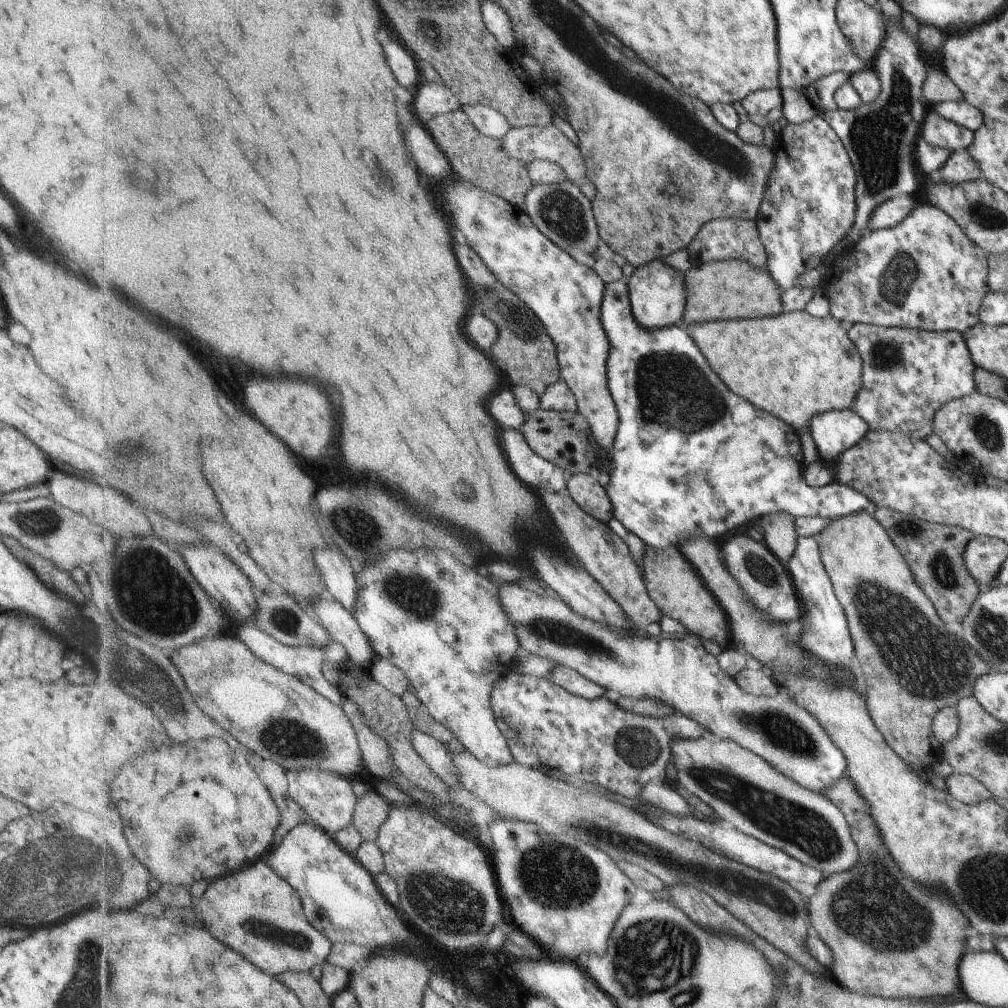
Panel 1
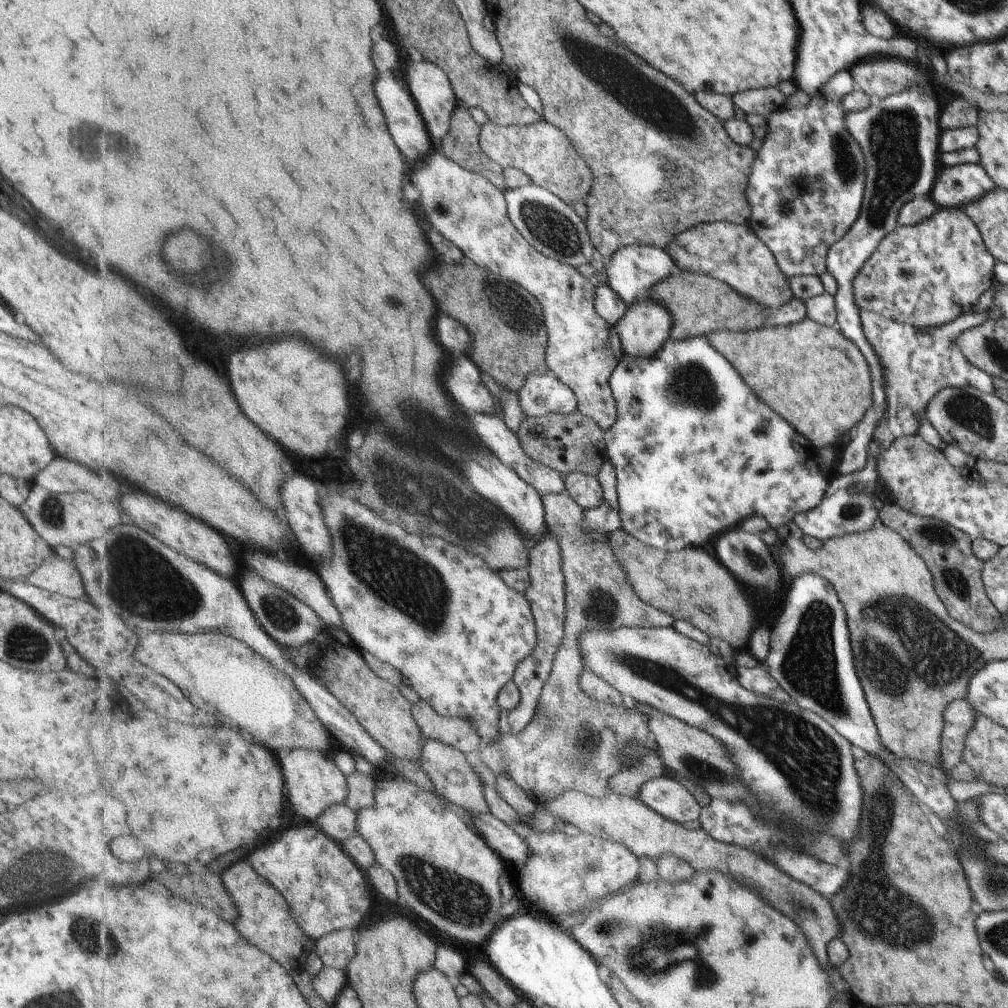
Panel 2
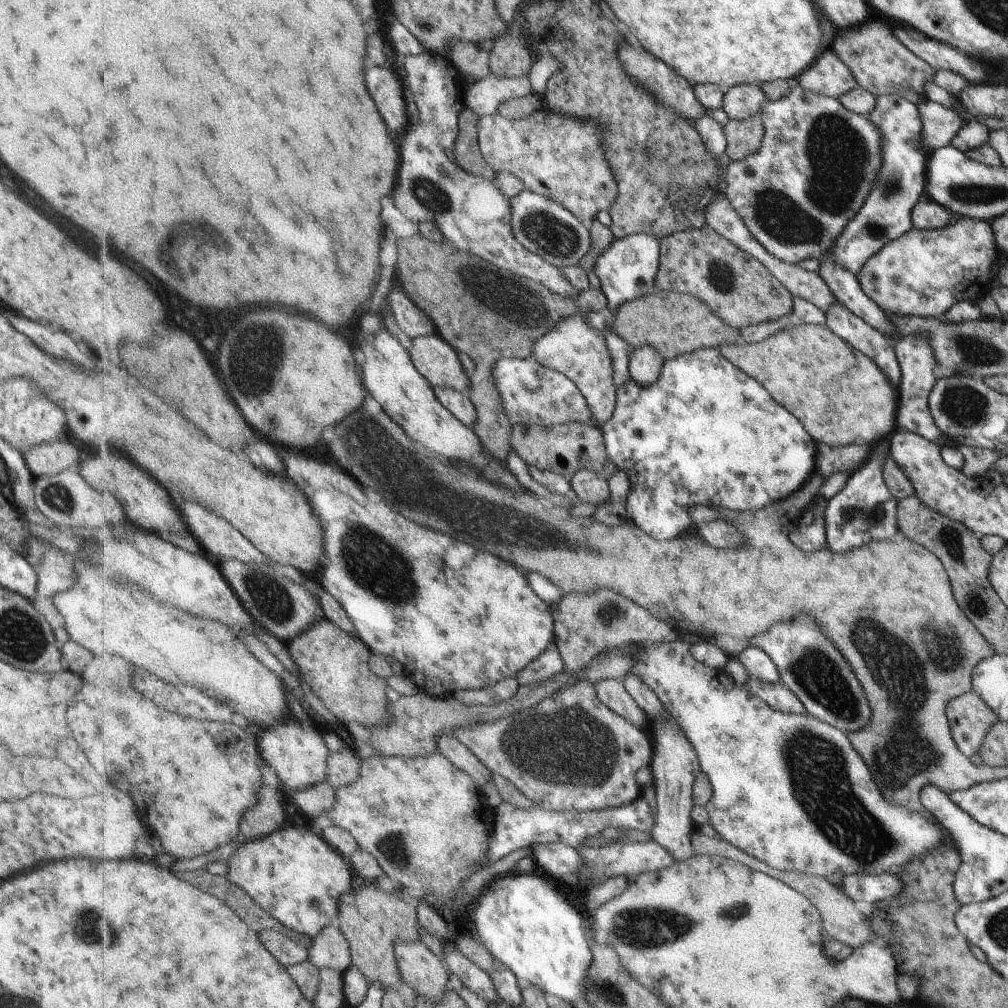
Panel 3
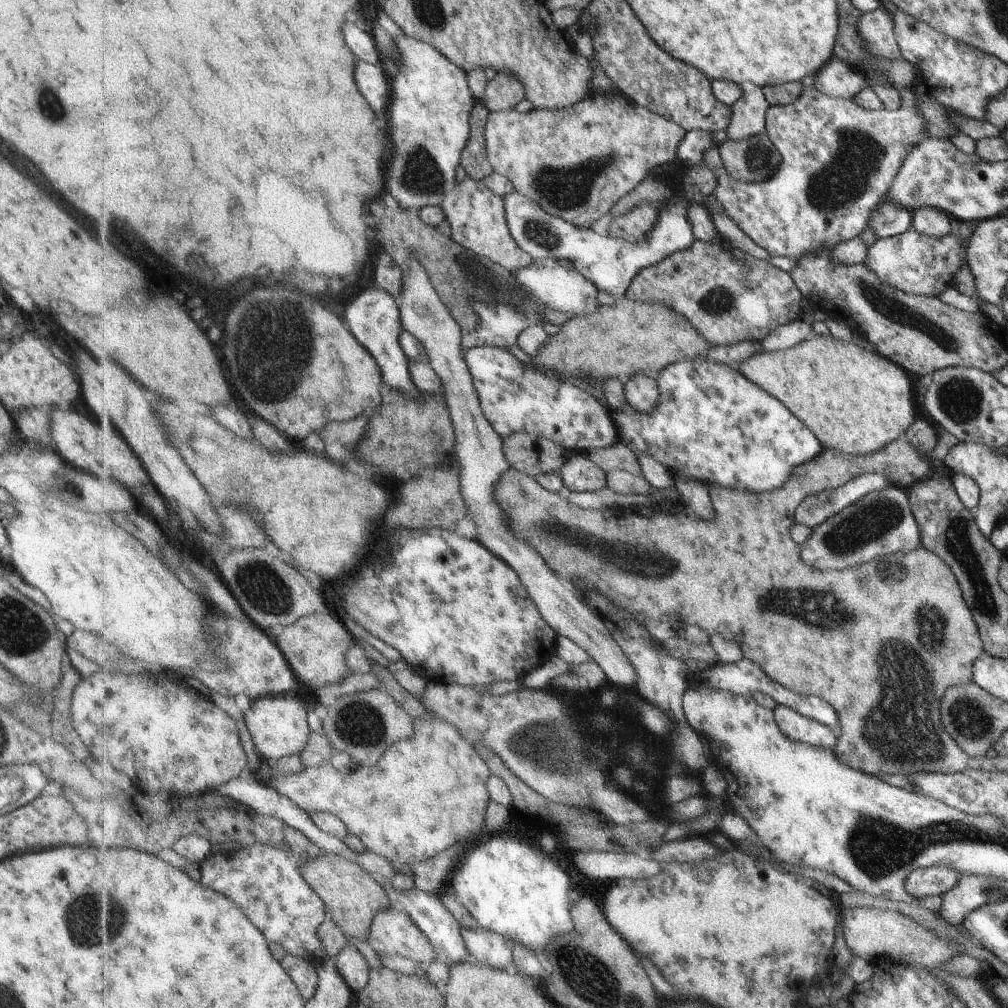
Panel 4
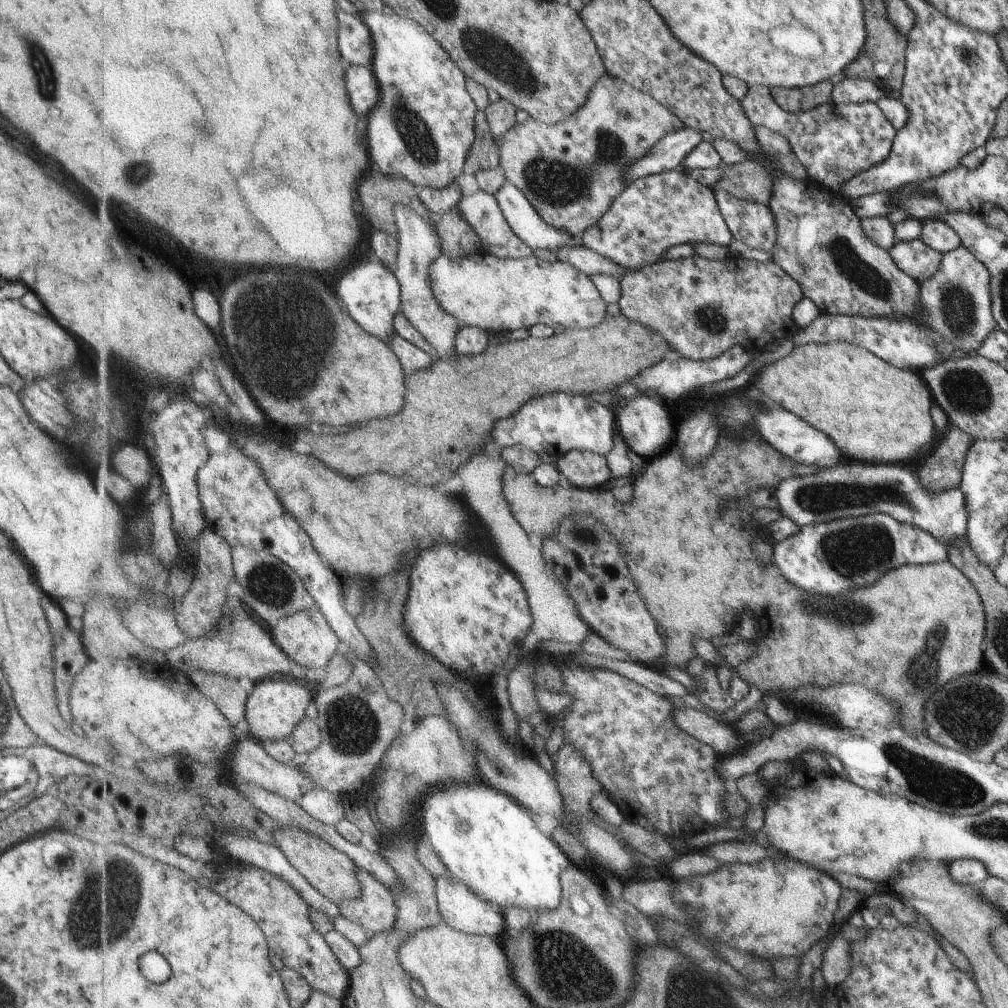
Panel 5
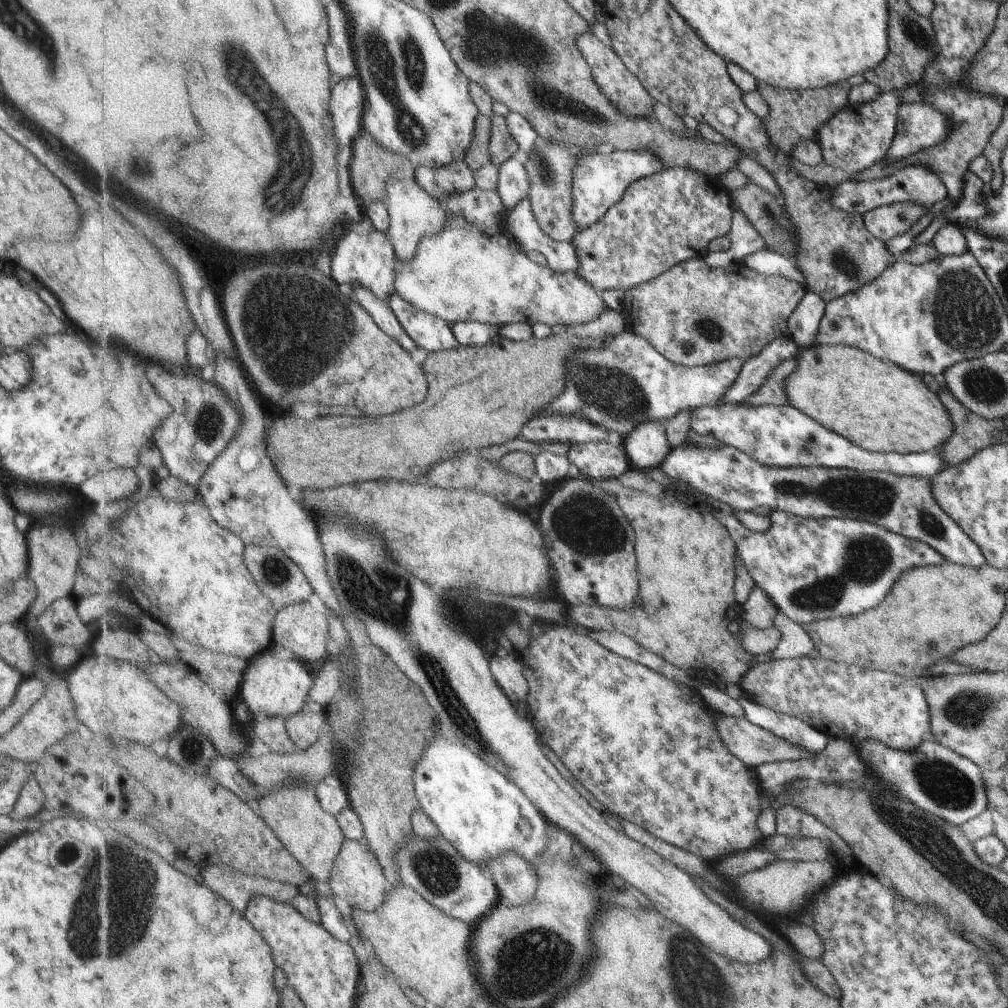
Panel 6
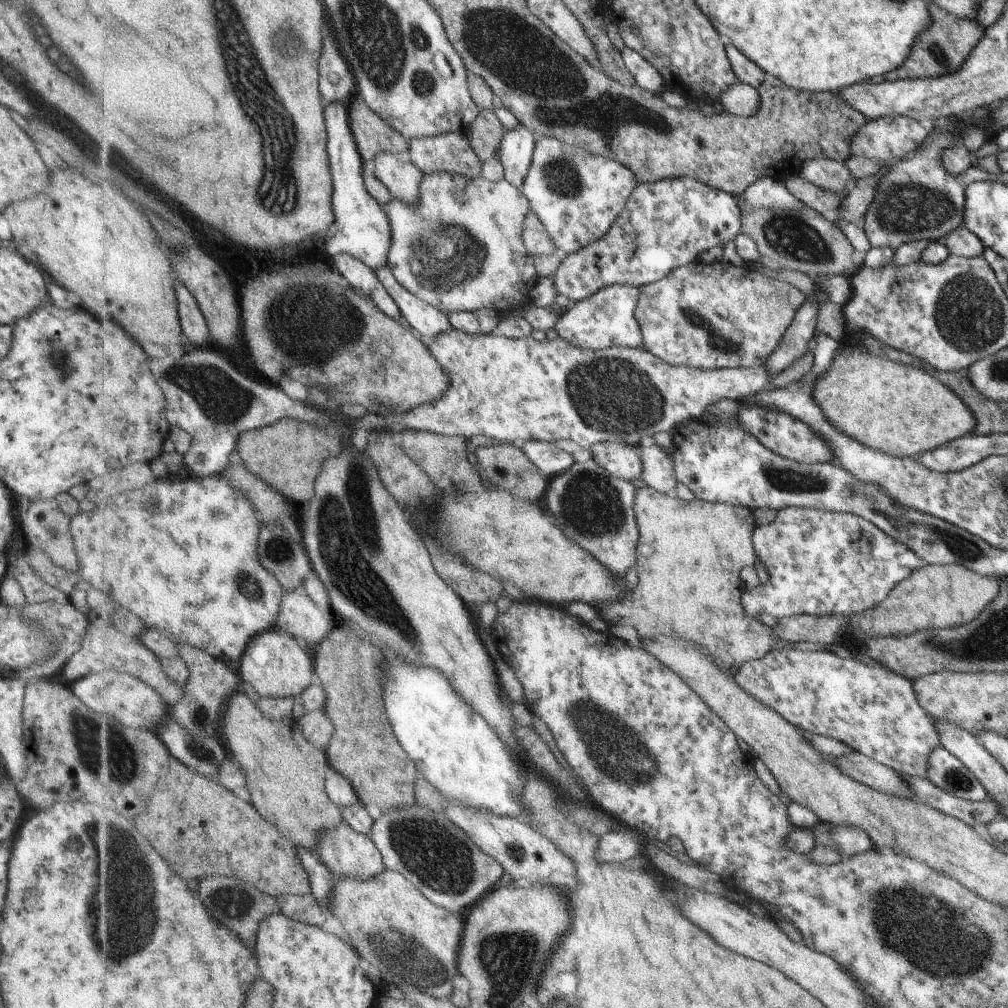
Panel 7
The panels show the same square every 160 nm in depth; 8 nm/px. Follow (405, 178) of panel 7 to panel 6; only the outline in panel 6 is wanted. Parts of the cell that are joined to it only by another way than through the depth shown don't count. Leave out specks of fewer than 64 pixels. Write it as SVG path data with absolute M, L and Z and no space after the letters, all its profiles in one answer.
M391 178L386 183L388 196L386 203L389 208L390 228L388 234L391 242L394 243L396 257L401 260L411 260L415 258L421 243L433 234L439 234L445 230L449 222L449 212L437 198L433 198L429 192L425 192L418 186L416 180L401 180L401 178Z

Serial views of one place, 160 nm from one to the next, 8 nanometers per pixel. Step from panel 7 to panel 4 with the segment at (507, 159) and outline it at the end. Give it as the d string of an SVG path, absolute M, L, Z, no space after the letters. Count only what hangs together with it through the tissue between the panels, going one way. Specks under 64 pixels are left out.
M518 191L505 196L504 201L511 235L533 260L540 262L541 259L547 258L567 259L585 278L593 282L599 291L611 295L616 300L625 297L631 284L643 270L659 265L659 262L681 250L691 248L696 240L689 222L689 206L681 206L679 196L665 199L669 206L663 208L663 214L659 216L659 222L655 224L655 230L651 230L649 238L645 238L639 244L615 236L601 236L595 234L593 230L579 227L559 216L551 216L537 202Z

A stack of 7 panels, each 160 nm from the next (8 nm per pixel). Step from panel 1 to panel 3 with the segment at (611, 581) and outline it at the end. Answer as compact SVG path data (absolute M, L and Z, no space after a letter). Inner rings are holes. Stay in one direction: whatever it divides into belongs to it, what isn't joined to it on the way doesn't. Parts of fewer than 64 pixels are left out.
M611 588L599 589L594 593L571 593L559 600L558 614L553 615L554 630L558 647L569 675L579 673L595 659L607 655L616 649L623 649L630 643L648 641L675 642L677 630L669 621L663 621L651 612L625 598L623 594ZM581 679L571 686L560 688L550 697L545 697L535 706L529 707L527 710L516 712L510 717L500 719L493 723L480 723L472 725L466 729L455 728L453 737L460 740L475 756L478 756L485 766L488 766L493 773L500 774L503 778L509 780L525 797L529 798L536 806L552 811L600 811L603 809L614 809L629 805L635 799L641 797L643 791L636 781L636 774L640 768L649 767L654 757L653 750L655 742L649 731L640 729L634 723L630 723L627 719L619 716L608 706L605 706L596 693L596 685L589 679Z

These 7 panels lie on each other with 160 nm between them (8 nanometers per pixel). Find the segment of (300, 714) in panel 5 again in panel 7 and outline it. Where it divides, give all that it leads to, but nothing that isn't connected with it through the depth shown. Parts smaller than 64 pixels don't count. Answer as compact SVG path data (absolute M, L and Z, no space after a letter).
M275 628L253 638L239 662L238 676L241 683L250 684L261 699L280 699L303 694L313 683L313 672L316 672L313 660L301 648L299 640Z

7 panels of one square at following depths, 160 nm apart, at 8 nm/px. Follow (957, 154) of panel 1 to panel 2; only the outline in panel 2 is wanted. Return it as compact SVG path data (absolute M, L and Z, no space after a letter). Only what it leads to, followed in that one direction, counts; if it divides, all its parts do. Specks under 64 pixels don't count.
M966 163L953 166L940 166L933 180L929 198L938 208L958 208L969 206L971 202L979 202L987 193L993 193L996 183L986 172L986 168L978 163Z

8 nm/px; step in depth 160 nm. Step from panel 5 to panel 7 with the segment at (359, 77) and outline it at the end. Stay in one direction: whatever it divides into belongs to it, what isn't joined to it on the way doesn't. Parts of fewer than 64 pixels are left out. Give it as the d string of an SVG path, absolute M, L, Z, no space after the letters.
M335 101L327 104L327 128L331 150L331 172L334 181L335 222L327 239L327 252L331 256L351 255L377 272L388 266L393 230L385 208L367 188L363 180L363 157L350 125L350 102Z

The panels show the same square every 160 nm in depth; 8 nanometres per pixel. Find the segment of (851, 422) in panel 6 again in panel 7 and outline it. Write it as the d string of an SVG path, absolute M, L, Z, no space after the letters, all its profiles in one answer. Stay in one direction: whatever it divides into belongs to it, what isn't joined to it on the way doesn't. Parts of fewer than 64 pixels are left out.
M842 345L829 372L815 382L814 401L833 426L863 446L897 458L913 458L971 434L977 424L965 403L919 368Z

